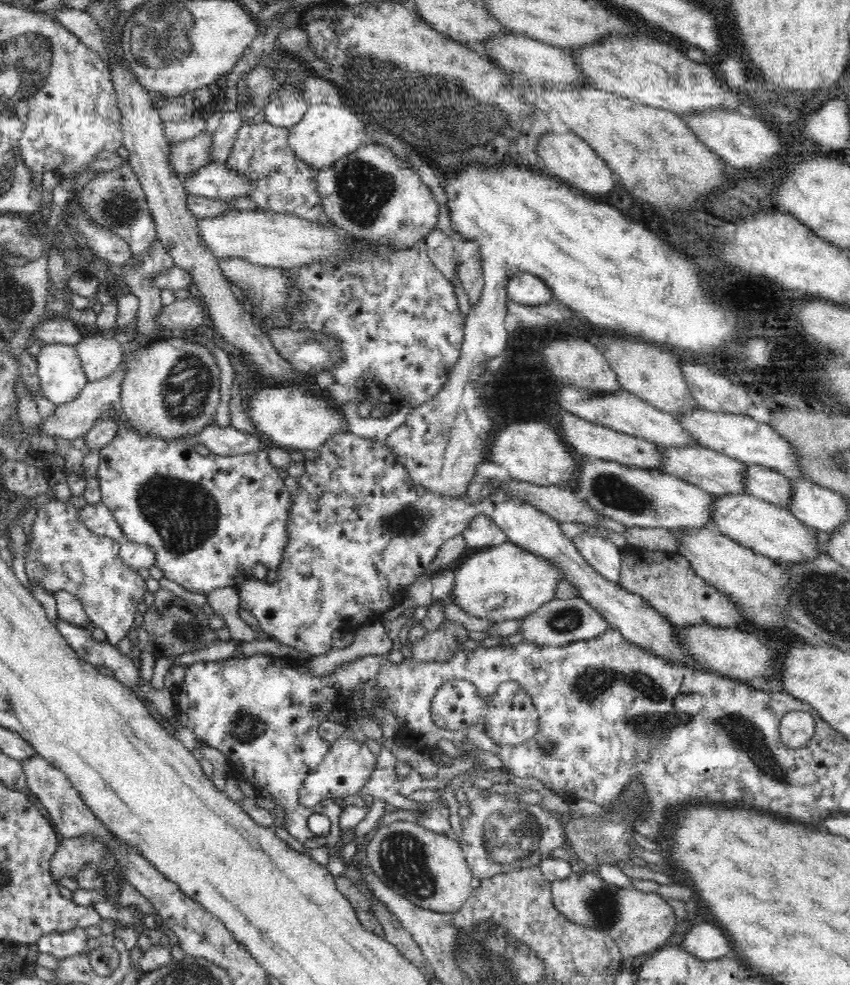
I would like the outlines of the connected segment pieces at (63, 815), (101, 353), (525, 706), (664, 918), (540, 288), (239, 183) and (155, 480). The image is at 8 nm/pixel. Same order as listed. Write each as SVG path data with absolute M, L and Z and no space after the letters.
M38 754L29 756L28 759L22 759L20 762L26 776L28 793L36 795L38 801L50 813L51 824L56 826L56 830L60 832L64 839L80 836L80 834L86 834L86 832L101 838L101 840L110 838L110 830L100 820L97 820L97 817L80 797L79 792L72 787L68 778L58 768L52 767Z
M96 331L86 334L75 347L88 383L108 378L125 360L123 345L114 339L106 340Z
M517 682L502 683L488 698L483 698L480 694L476 700L470 700L470 708L472 706L480 706L480 708L488 710L484 735L490 737L497 746L520 746L520 744L534 740L536 734L540 732L539 714L532 703L532 697L528 697L528 693Z
M594 871L573 872L564 881L551 883L552 903L569 921L600 929L612 938L622 953L622 962L645 952L662 948L676 928L676 915L662 896L635 887L612 886Z
M528 272L512 276L511 280L508 280L506 291L507 299L520 305L547 305L553 297L541 278Z
M208 164L182 177L182 187L186 194L211 199L232 200L248 196L252 185L248 179L240 177L224 164Z
M122 427L117 432L114 440L99 451L97 478L100 487L101 503L110 509L114 519L118 521L124 537L122 541L148 546L156 553L154 565L163 572L164 577L177 582L190 592L206 595L217 588L234 587L238 589L242 583L253 578L250 568L254 564L258 564L258 562L265 564L268 569L276 569L278 564L280 564L280 560L282 560L282 556L284 556L287 548L288 531L286 531L286 522L288 522L288 508L292 506L292 497L290 497L290 488L286 487L276 470L277 468L269 461L267 448L234 456L218 456L214 453L210 453L208 456L201 456L190 443L184 443L184 441L178 441L178 439L162 439L161 437L154 439L150 435L142 435L142 433L136 433L132 429Z

